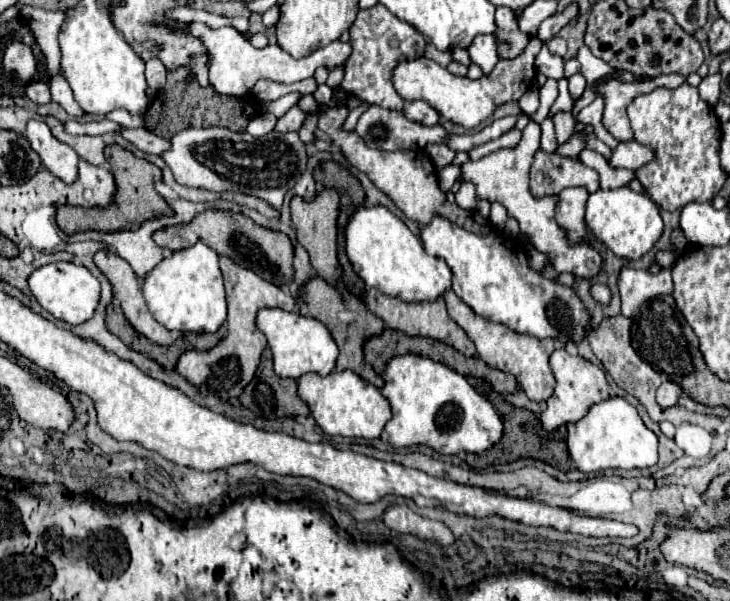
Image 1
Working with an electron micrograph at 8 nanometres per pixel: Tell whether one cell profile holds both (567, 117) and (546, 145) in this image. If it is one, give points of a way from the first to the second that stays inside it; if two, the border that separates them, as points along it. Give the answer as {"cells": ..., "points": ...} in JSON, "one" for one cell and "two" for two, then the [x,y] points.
{"cells":"two","points":[[552,119],[554,129],[556,132],[556,139],[560,145]]}

